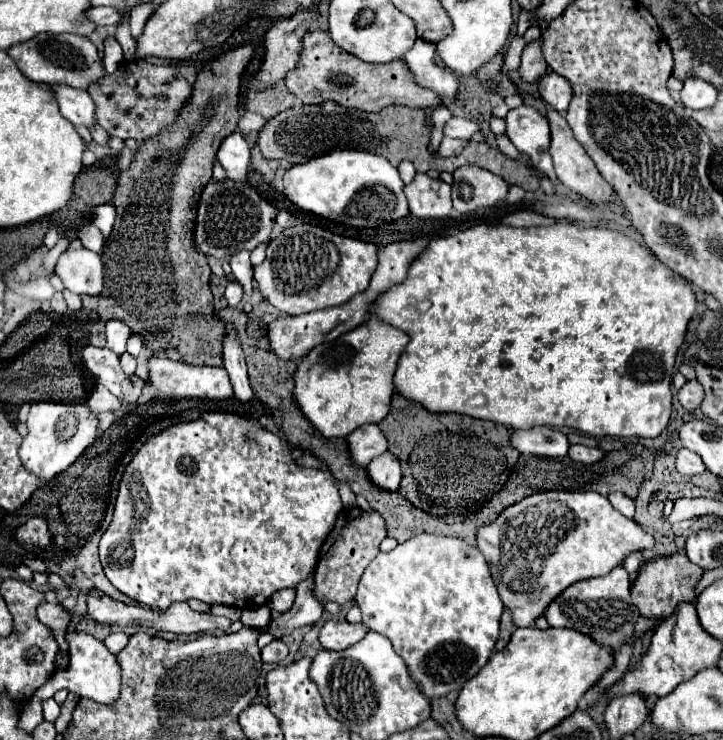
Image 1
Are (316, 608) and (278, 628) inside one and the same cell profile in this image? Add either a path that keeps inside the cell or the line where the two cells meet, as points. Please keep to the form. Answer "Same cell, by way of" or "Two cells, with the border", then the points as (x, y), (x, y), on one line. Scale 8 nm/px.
Same cell, by way of (297, 620)

